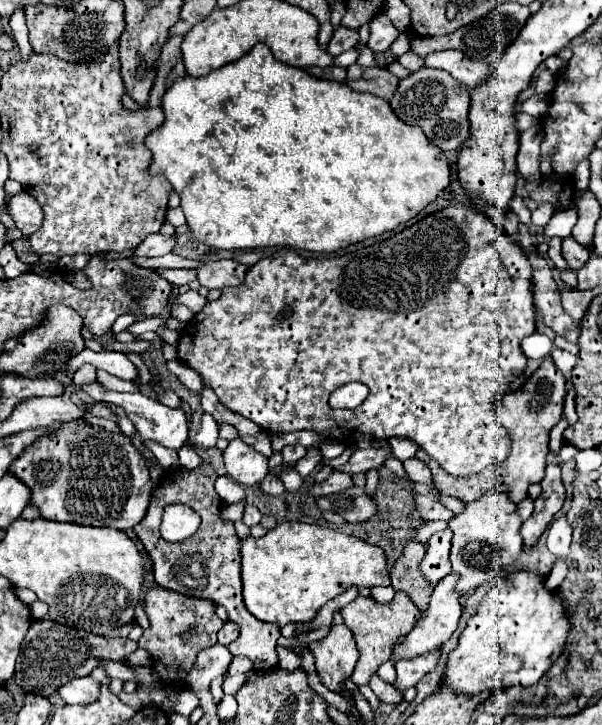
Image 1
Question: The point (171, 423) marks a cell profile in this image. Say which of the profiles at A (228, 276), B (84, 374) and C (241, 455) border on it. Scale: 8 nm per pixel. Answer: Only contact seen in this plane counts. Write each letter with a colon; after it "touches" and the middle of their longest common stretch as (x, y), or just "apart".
A: apart
B: touches (87, 383)
C: apart

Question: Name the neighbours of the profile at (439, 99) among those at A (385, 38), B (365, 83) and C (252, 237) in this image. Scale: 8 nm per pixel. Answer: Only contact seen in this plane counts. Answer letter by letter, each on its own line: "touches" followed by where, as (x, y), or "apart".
A: apart
B: touches (395, 90)
C: touches (418, 126)

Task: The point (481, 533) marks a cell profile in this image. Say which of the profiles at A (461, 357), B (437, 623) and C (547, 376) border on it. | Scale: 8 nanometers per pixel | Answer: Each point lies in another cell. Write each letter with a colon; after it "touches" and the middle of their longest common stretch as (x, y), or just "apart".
A: apart
B: touches (457, 582)
C: touches (490, 489)

